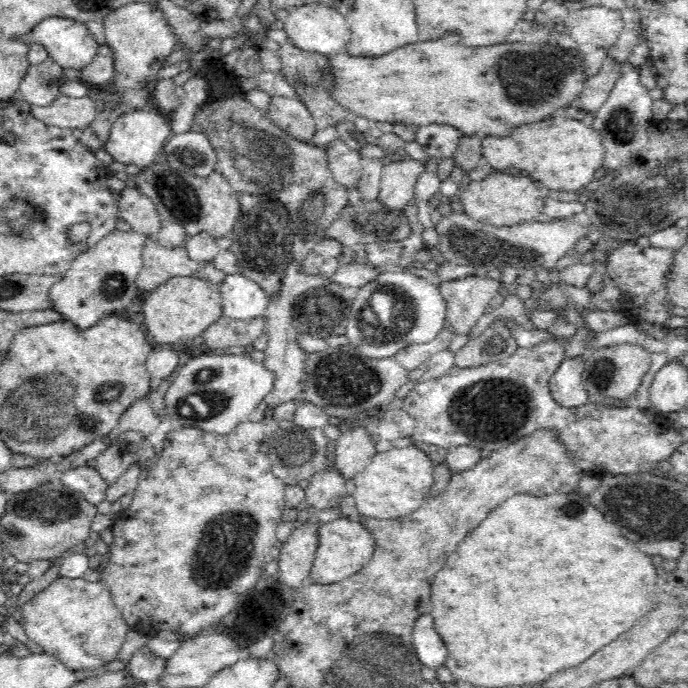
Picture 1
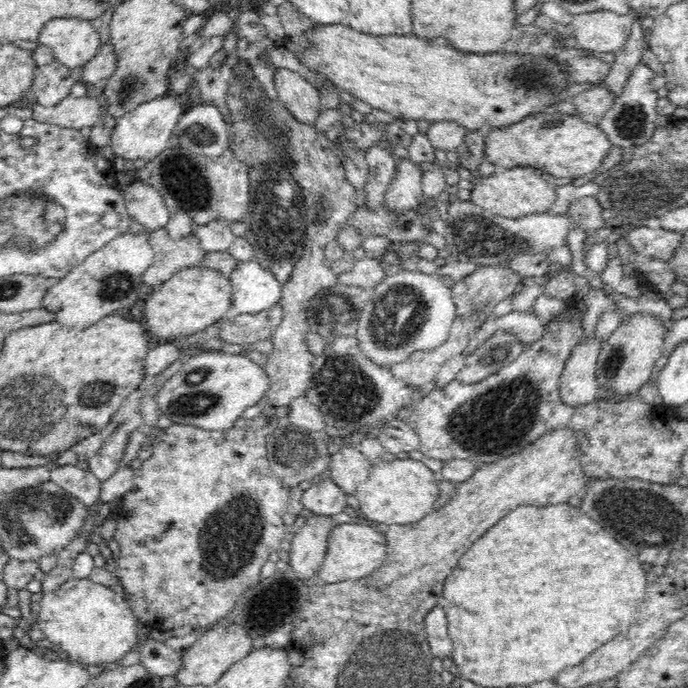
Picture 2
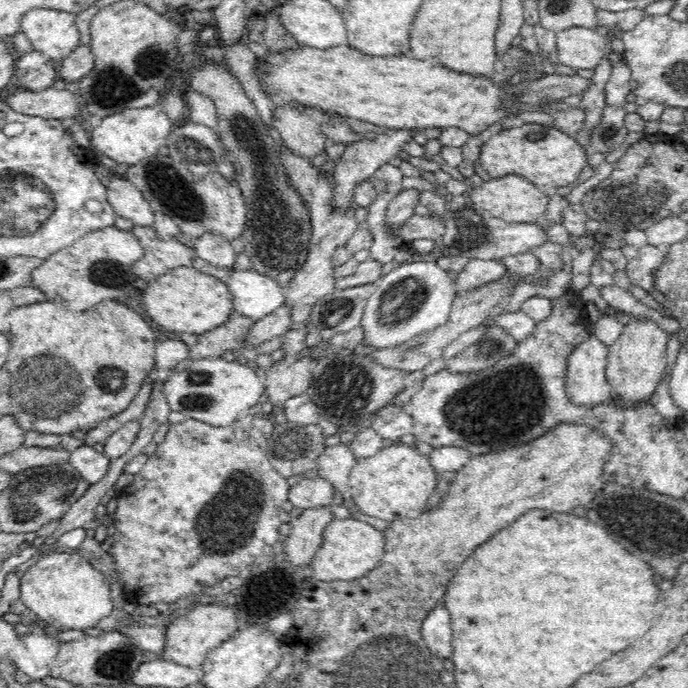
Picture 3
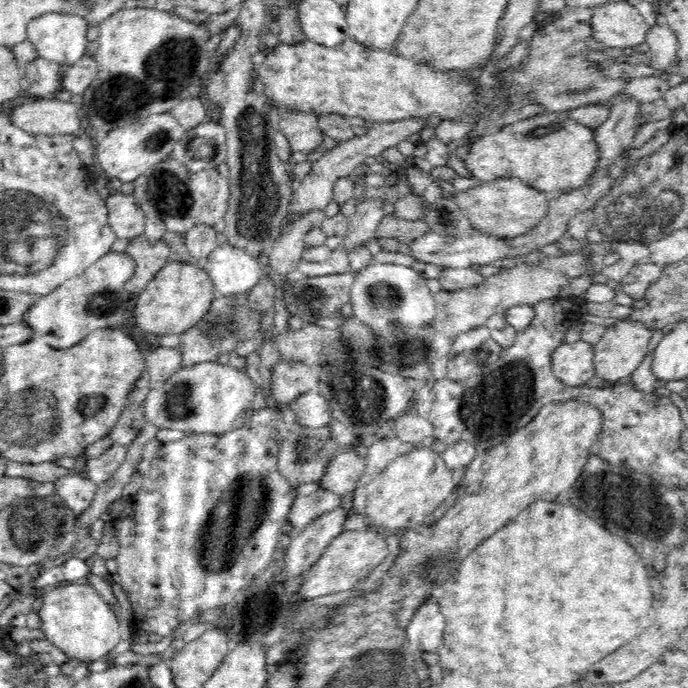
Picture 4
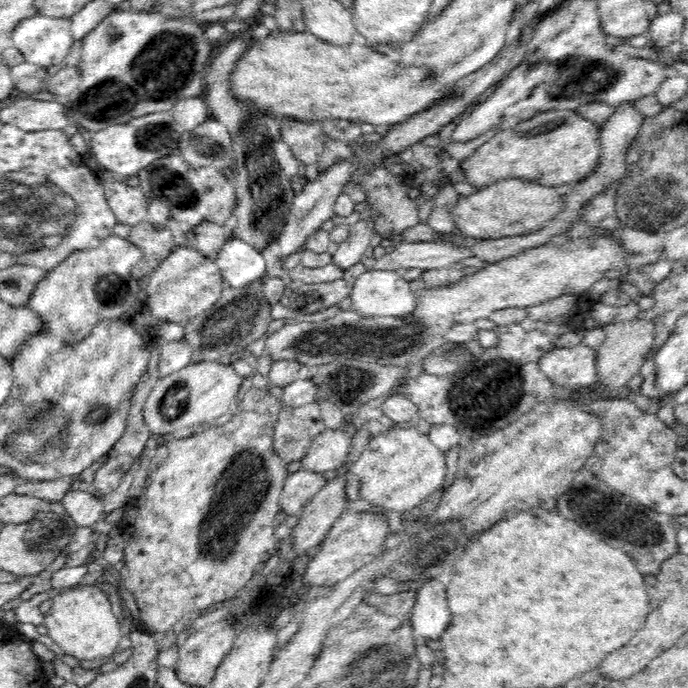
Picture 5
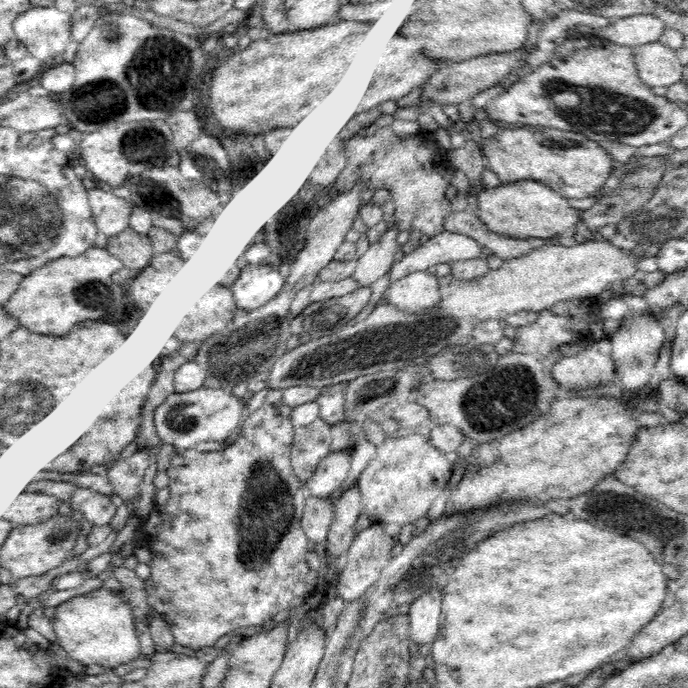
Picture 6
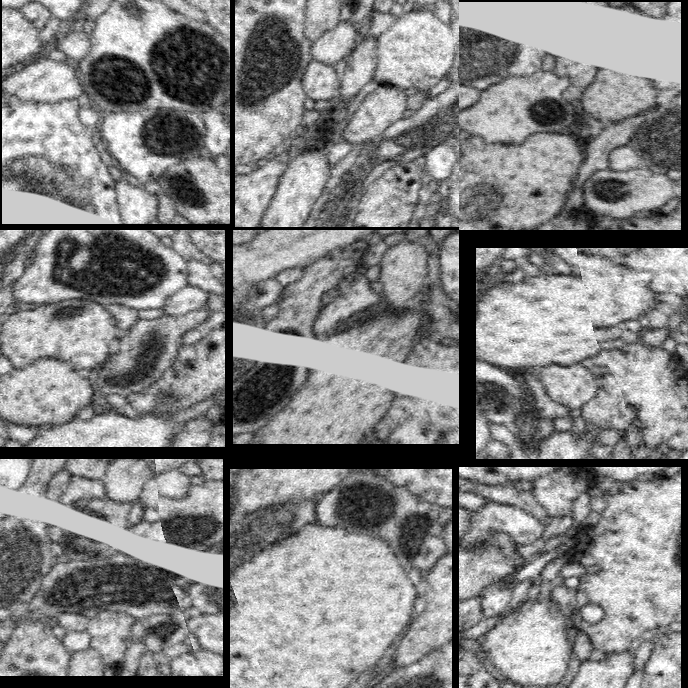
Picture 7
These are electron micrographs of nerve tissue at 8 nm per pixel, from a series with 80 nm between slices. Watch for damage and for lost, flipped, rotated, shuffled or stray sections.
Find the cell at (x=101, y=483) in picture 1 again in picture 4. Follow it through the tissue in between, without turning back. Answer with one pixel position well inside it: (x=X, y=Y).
(x=78, y=492)

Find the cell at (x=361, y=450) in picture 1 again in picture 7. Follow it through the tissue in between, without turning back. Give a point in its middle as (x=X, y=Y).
(x=336, y=45)

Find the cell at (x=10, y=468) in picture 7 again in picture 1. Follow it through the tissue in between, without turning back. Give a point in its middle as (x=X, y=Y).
(x=243, y=300)

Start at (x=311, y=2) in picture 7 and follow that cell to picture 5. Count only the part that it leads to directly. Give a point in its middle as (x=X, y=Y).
(x=296, y=427)

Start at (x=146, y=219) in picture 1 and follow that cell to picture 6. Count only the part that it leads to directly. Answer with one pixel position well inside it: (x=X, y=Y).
(x=113, y=213)

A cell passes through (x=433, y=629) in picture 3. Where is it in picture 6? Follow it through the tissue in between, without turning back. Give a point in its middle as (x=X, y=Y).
(x=425, y=614)

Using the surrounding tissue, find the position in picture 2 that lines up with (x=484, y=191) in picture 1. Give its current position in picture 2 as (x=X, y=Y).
(x=493, y=185)

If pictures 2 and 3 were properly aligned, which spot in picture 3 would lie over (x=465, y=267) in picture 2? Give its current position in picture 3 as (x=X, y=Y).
(x=465, y=260)

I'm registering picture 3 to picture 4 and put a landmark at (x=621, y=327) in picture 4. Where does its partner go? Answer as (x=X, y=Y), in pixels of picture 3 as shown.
(x=635, y=321)

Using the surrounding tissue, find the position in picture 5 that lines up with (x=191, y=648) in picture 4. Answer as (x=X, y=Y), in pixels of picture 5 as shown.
(x=192, y=645)

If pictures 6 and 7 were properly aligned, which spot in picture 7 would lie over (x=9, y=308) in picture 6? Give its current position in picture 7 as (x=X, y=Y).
(x=469, y=118)

